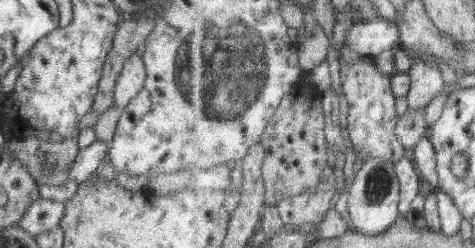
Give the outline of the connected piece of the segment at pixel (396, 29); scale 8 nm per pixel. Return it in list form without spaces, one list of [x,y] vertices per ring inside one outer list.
[[[376,18],[374,21],[361,21],[353,24],[347,33],[346,41],[360,54],[380,56],[386,50],[397,51],[403,46],[403,32],[399,22]]]

